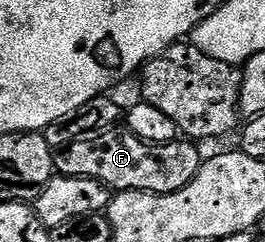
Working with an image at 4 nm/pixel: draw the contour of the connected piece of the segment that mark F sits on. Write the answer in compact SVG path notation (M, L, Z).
M128 128L100 131L88 138L80 138L53 151L53 169L67 176L87 176L108 186L110 191L146 190L148 194L179 192L199 172L203 154L189 140L167 144L151 144L139 140Z

